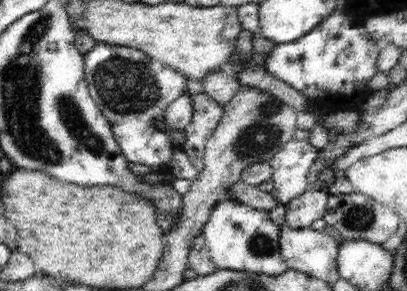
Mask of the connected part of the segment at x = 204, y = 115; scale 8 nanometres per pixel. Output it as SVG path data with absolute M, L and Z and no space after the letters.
M200 93L193 95L192 106L194 106L194 113L192 113L192 121L188 124L188 127L185 127L186 142L180 148L186 153L194 169L198 172L201 172L204 167L204 158L205 158L205 145L214 129L218 125L221 117L224 113L224 105L220 105L219 102L212 100L206 93Z

